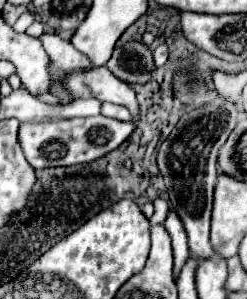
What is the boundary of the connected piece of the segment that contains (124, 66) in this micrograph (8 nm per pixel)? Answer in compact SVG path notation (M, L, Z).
M130 40L126 46L114 48L112 58L108 60L108 70L128 84L146 84L150 80L150 72L154 70L152 52L142 42Z

